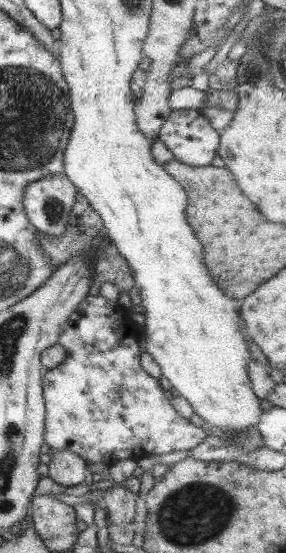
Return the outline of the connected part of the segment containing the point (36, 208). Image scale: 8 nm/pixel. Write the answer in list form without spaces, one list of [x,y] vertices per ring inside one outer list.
[[[64,173],[30,181],[24,189],[24,210],[38,232],[60,237],[69,225],[69,213],[78,196],[76,186]]]

